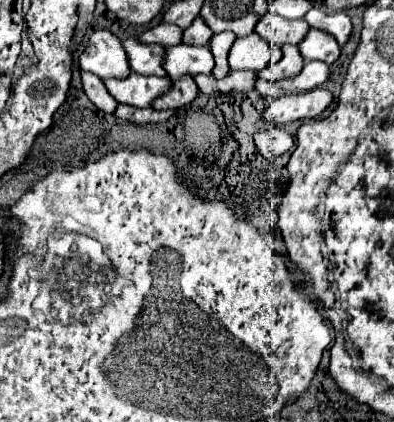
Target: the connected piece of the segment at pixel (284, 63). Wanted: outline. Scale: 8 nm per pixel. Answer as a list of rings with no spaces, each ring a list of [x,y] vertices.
[[[285,44],[285,46],[281,46],[281,52],[283,52],[283,56],[281,56],[279,62],[273,62],[265,70],[259,72],[261,78],[265,78],[269,82],[277,82],[281,78],[295,76],[303,68],[303,58],[301,58],[297,46]]]

